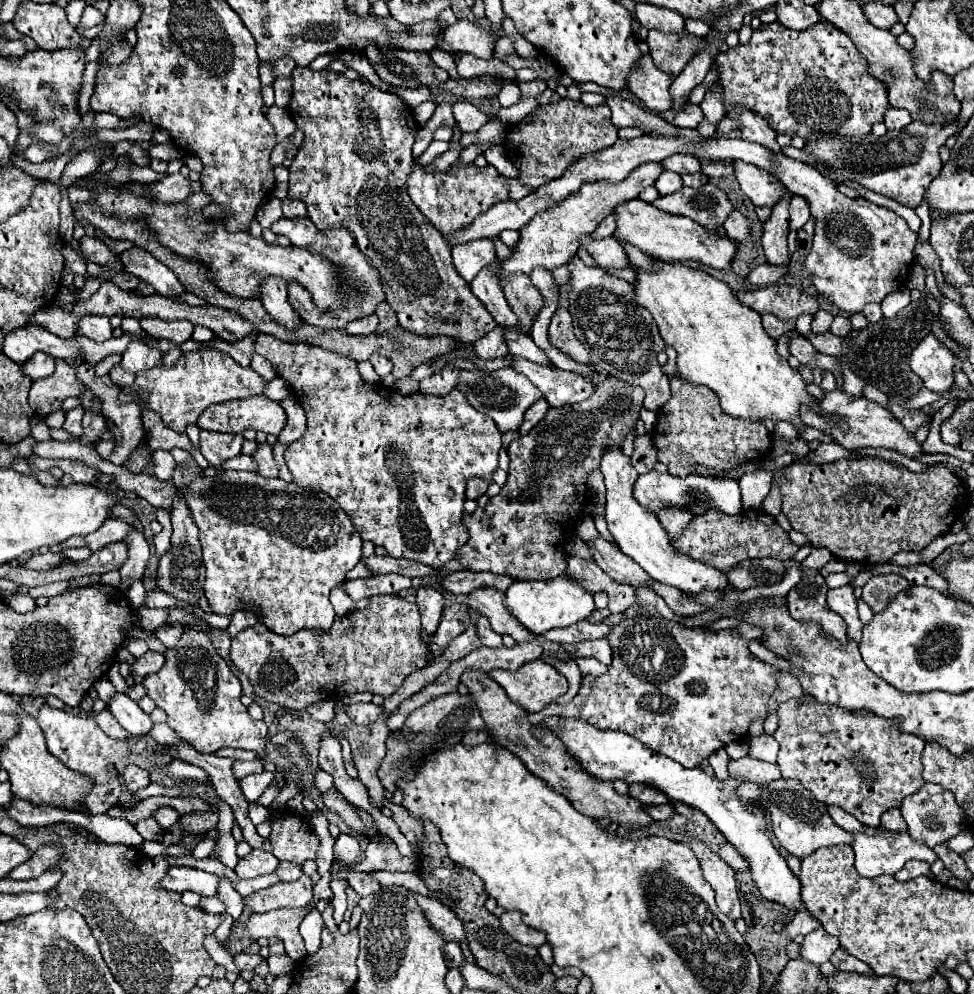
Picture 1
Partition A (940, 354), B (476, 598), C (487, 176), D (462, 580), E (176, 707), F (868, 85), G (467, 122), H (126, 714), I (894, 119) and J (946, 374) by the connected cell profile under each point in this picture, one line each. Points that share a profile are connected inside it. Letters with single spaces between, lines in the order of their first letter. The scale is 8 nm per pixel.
A J
B
C
D
E
F
G
H
I

